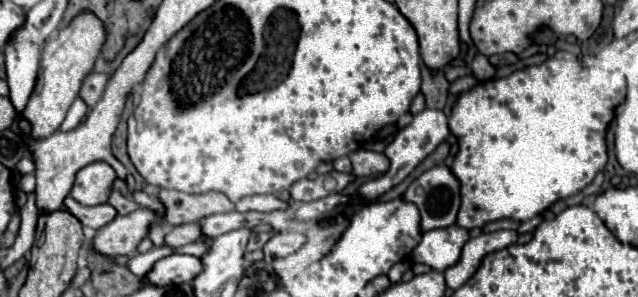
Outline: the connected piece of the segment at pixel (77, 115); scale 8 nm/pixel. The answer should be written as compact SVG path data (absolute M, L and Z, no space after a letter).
M76 98L74 104L70 106L70 110L68 110L68 114L66 114L60 130L62 130L62 132L68 132L68 130L74 130L76 126L80 126L80 122L82 122L84 116L86 116L86 110L88 110L88 106L84 104L84 100Z

